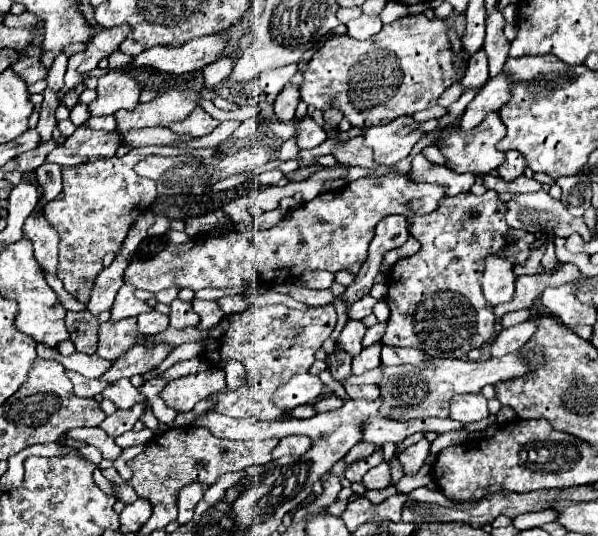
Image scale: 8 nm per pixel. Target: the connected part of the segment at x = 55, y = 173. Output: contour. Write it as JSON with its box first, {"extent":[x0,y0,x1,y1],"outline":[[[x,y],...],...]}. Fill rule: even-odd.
{"extent":[35,163,62,211],"outline":[[[43,163],[43,165],[35,171],[35,175],[37,175],[37,181],[39,181],[43,193],[45,193],[43,199],[39,201],[37,209],[35,209],[35,211],[41,211],[45,203],[53,201],[53,199],[62,192],[61,167],[59,167],[57,163]]]}

